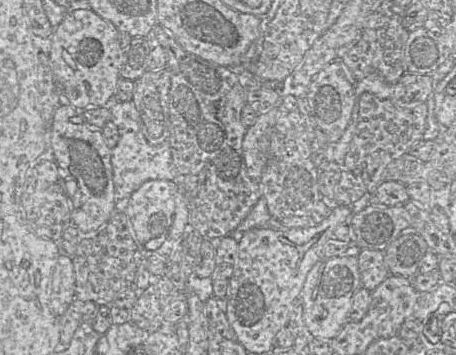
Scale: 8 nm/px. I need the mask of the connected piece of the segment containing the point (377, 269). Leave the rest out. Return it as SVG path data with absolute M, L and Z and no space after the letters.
M361 249L357 259L361 284L370 292L390 275L382 251Z

